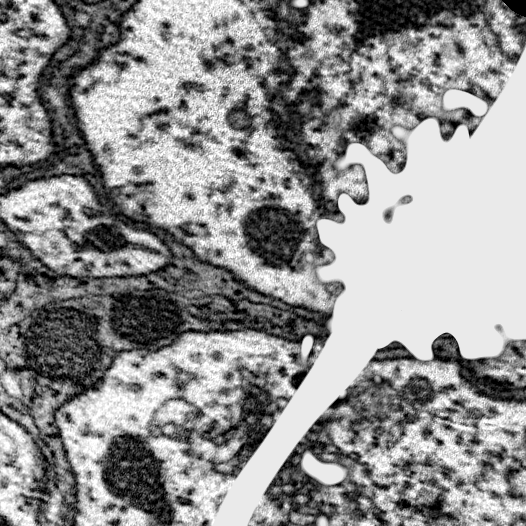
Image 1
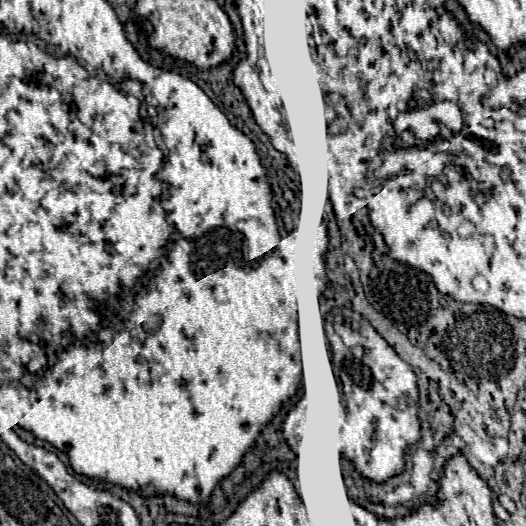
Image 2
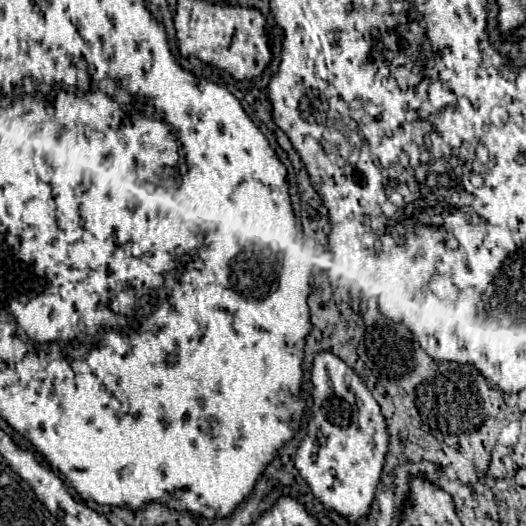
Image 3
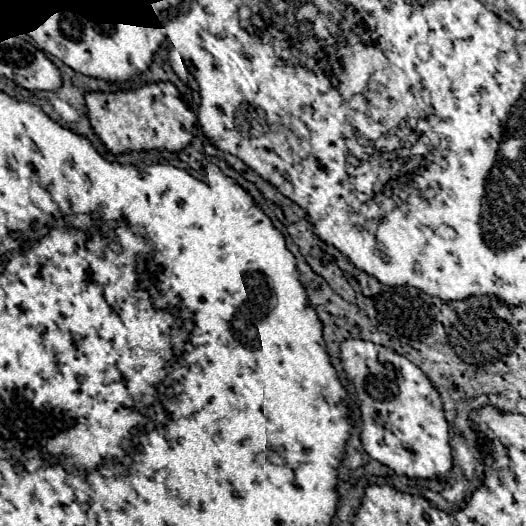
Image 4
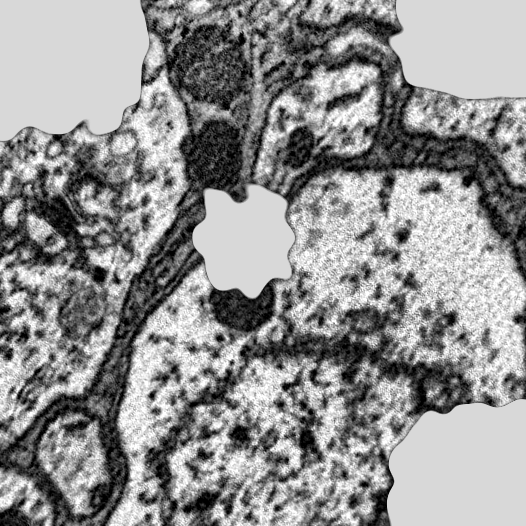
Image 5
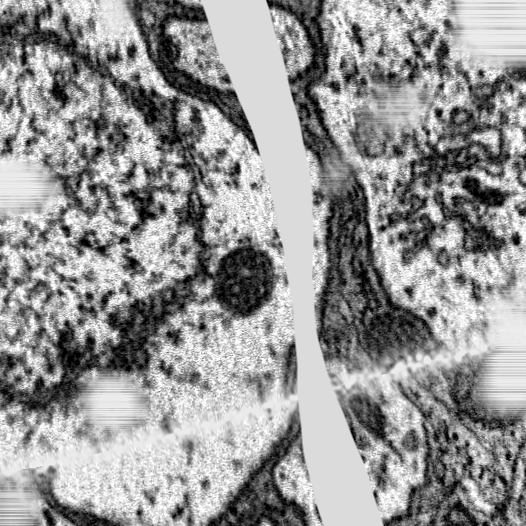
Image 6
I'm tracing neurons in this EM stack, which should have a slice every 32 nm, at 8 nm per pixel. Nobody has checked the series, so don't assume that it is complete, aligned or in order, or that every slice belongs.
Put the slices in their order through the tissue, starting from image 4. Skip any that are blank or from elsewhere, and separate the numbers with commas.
4, 3, 1, 5, 2, 6

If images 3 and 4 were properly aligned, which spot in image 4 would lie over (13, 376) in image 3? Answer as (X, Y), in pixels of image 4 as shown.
(80, 516)

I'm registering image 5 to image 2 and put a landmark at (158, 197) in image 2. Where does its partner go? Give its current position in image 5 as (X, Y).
(229, 381)

